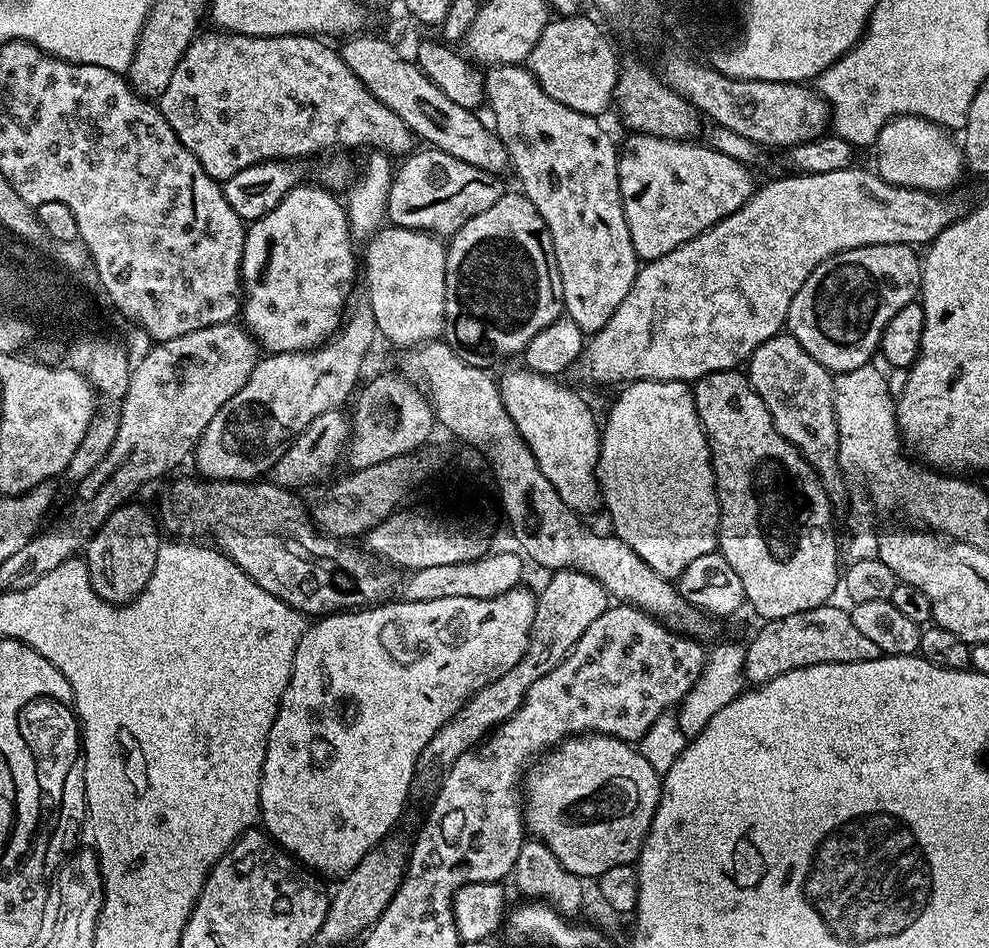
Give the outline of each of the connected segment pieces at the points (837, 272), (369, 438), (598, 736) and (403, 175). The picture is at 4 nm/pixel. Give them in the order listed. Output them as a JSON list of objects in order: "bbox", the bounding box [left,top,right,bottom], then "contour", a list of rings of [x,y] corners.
[{"bbox":[787,244,922,374],"contour":[[[875,244],[826,258],[794,294],[787,331],[814,362],[833,374],[873,363],[886,322],[919,297],[922,260],[916,252],[911,244]]]},{"bbox":[346,372,434,467],"contour":[[[392,372],[376,376],[366,384],[355,393],[356,413],[350,416],[350,443],[346,448],[346,460],[348,458],[352,463],[351,467],[374,466],[395,456],[407,456],[410,452],[423,449],[434,429],[429,397],[421,389],[420,393],[406,377],[395,376]]]},{"bbox":[522,732,662,878],"contour":[[[589,732],[560,741],[535,763],[527,769],[522,780],[526,793],[526,803],[522,808],[524,823],[527,831],[552,851],[560,865],[578,877],[598,878],[610,870],[610,866],[632,864],[639,857],[640,847],[648,837],[660,801],[662,787],[661,773],[656,772],[646,758],[642,758],[639,750],[629,741],[604,736],[601,732]]]},{"bbox":[387,146,506,238],"contour":[[[431,146],[421,147],[413,151],[403,161],[404,164],[395,169],[390,194],[388,195],[387,219],[397,228],[412,228],[415,232],[430,232],[441,238],[451,237],[474,214],[482,214],[482,210],[490,210],[494,202],[503,196],[506,188],[500,185],[501,177],[495,172],[480,170],[478,166],[470,166],[470,162],[462,162],[445,152],[439,152]]]}]

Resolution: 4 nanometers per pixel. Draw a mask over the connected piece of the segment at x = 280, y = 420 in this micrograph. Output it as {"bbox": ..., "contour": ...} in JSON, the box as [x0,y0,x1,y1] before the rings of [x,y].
{"bbox":[194,294,377,482],"contour":[[[358,294],[349,301],[346,323],[319,348],[306,352],[278,352],[257,359],[256,369],[252,371],[246,384],[238,390],[238,394],[234,394],[234,398],[220,407],[214,418],[210,418],[210,426],[206,426],[206,430],[200,435],[200,441],[196,443],[194,461],[196,460],[197,470],[204,475],[201,477],[212,482],[256,482],[267,477],[288,445],[304,428],[310,426],[310,422],[327,411],[339,409],[347,400],[349,403],[350,397],[361,383],[360,367],[368,356],[368,344],[377,338],[373,307],[370,306],[367,295]]]}

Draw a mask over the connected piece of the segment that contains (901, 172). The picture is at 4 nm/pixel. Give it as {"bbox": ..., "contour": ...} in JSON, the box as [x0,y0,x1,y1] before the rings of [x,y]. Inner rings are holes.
{"bbox":[874,116,966,193],"contour":[[[895,116],[878,134],[874,145],[876,151],[876,165],[874,171],[886,182],[897,184],[903,188],[920,188],[923,192],[947,193],[957,187],[960,175],[965,175],[966,165],[964,154],[959,143],[951,140],[949,129],[941,128],[933,120],[921,116]]]}

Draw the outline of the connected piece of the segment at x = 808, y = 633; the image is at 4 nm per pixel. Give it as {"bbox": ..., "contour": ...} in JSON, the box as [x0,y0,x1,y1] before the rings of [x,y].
{"bbox":[744,602,881,686],"contour":[[[829,602],[818,606],[814,610],[802,610],[798,614],[790,614],[790,618],[778,618],[767,621],[764,629],[746,644],[746,666],[744,667],[744,678],[749,685],[759,686],[786,674],[795,668],[805,668],[815,664],[853,664],[854,662],[866,662],[877,660],[881,654],[878,646],[870,642],[870,638],[863,636],[854,626],[852,613],[846,607],[835,608],[835,603]]]}

